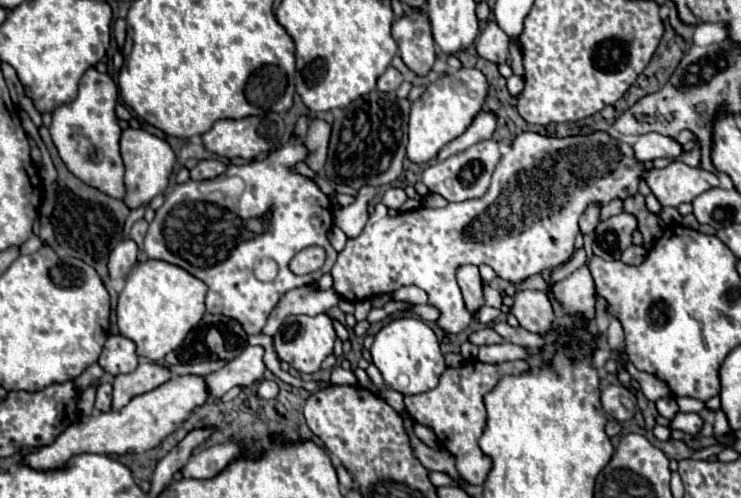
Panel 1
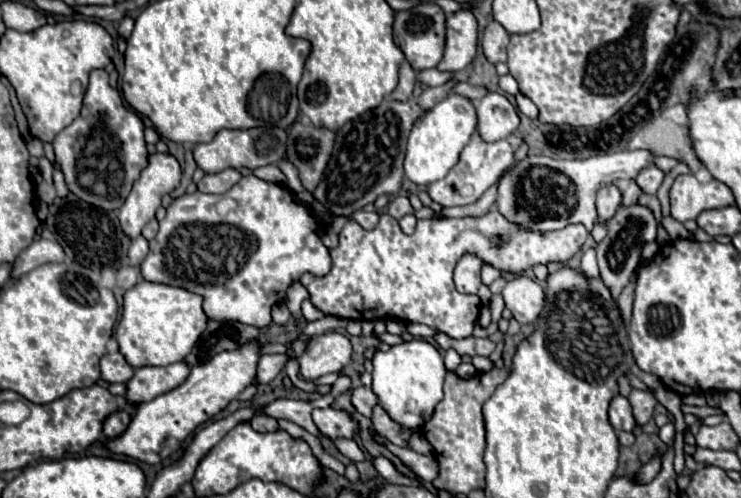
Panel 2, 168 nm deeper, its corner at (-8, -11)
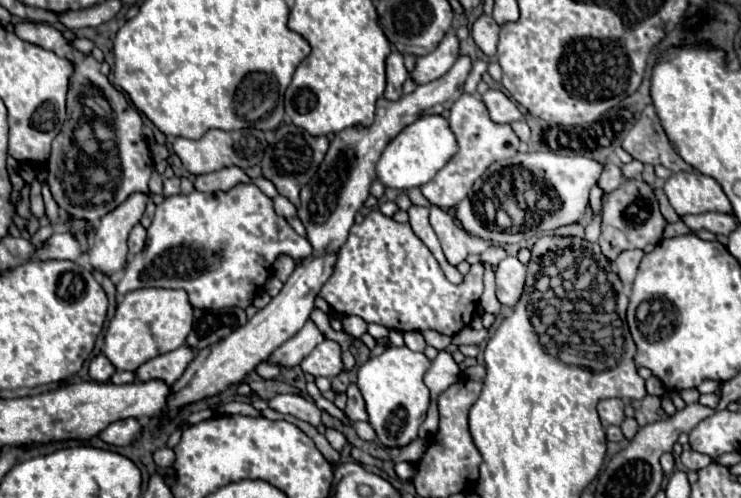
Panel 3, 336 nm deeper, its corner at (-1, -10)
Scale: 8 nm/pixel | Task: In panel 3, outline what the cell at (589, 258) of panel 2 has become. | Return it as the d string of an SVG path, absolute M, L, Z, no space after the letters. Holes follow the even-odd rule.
M593 216L591 224L585 228L585 240L587 242L597 242L597 238L599 238L599 224L601 224L601 216Z

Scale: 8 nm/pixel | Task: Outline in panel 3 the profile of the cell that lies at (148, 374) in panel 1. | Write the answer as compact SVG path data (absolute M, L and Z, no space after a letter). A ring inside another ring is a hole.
M181 346L173 352L161 354L157 358L151 358L149 362L141 364L135 370L135 380L137 382L151 382L151 380L161 380L167 386L171 386L175 380L181 378L189 362L193 360L193 350L187 350L187 346Z

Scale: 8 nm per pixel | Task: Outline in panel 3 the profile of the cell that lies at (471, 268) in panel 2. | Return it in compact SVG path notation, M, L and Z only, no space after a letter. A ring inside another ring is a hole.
M431 206L429 224L433 226L435 234L439 236L443 254L451 266L459 266L473 252L484 252L494 246L493 242L465 234L461 228L457 228L453 224L451 216L437 206Z

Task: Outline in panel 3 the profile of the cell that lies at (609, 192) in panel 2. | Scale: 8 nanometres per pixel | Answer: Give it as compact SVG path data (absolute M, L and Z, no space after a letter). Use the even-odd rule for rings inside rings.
M605 162L605 168L603 168L603 174L599 178L599 188L603 190L603 194L611 194L615 192L623 182L623 176L621 176L621 168L613 162Z

